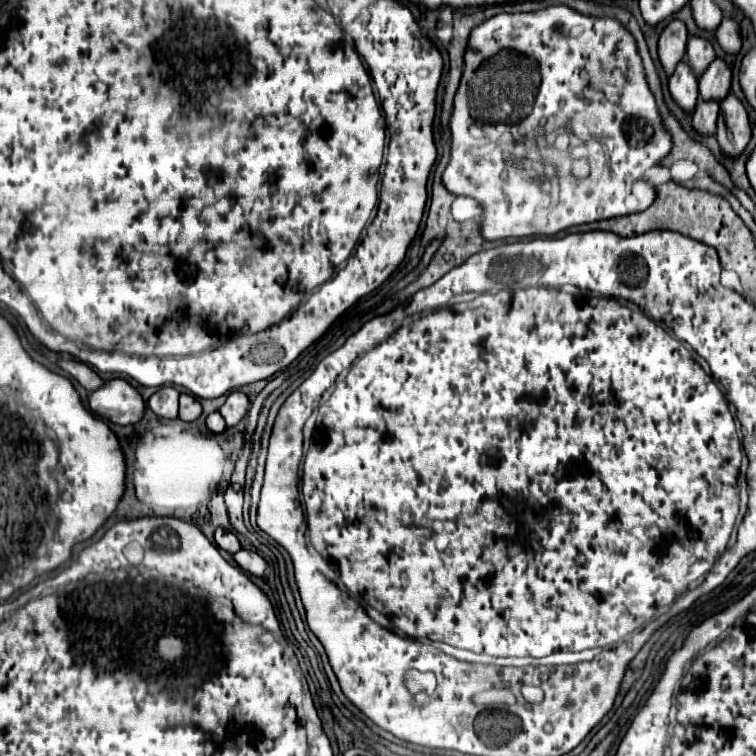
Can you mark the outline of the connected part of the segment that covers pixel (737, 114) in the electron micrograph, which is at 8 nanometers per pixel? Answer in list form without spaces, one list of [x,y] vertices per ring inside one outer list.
[[[728,92],[728,96],[720,100],[720,110],[722,112],[718,118],[716,138],[720,142],[722,152],[738,156],[750,142],[748,112],[734,92]]]

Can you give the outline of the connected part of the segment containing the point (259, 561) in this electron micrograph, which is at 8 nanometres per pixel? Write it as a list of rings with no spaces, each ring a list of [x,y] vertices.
[[[238,550],[238,552],[234,554],[234,560],[236,560],[236,564],[238,564],[242,570],[246,570],[246,572],[252,574],[252,576],[262,576],[264,570],[266,570],[264,558],[258,556],[256,552],[250,552],[250,550]]]

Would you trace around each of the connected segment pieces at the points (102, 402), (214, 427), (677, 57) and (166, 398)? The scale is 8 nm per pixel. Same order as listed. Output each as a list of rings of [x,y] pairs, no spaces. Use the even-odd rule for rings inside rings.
[[[122,378],[104,382],[88,396],[88,408],[114,424],[136,424],[144,416],[142,396]]]
[[[212,412],[212,414],[206,418],[206,426],[208,426],[212,432],[216,432],[216,434],[220,434],[220,432],[226,430],[226,424],[224,424],[224,418],[220,416],[220,412]]]
[[[676,18],[670,20],[668,26],[662,30],[660,42],[658,42],[658,54],[660,54],[660,60],[662,60],[664,70],[668,74],[672,74],[676,64],[684,58],[684,54],[686,54],[686,40],[688,40],[686,24],[676,20]]]
[[[162,386],[148,400],[148,408],[160,418],[178,418],[178,396],[180,392],[172,386]]]

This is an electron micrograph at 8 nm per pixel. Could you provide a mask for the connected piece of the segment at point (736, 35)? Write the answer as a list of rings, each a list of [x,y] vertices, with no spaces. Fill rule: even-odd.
[[[724,18],[716,30],[716,38],[720,42],[720,46],[728,52],[728,54],[736,54],[742,46],[742,38],[740,38],[740,26],[738,22],[734,22],[732,18]]]

